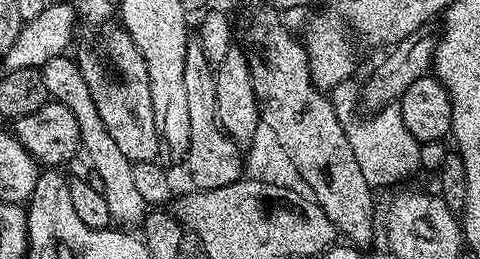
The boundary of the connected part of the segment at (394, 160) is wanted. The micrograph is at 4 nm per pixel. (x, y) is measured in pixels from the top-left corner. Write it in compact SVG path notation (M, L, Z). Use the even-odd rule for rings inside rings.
M346 81L331 88L333 108L337 110L339 118L348 121L345 123L345 132L351 141L355 162L358 163L359 170L363 172L367 185L374 189L393 187L396 183L401 183L422 170L420 163L422 144L418 143L415 137L411 137L407 124L403 121L401 108L397 105L386 105L369 113L373 115L367 116L366 119L350 121L349 118L357 107L357 99L359 103L359 87L357 91L355 84L356 82Z

